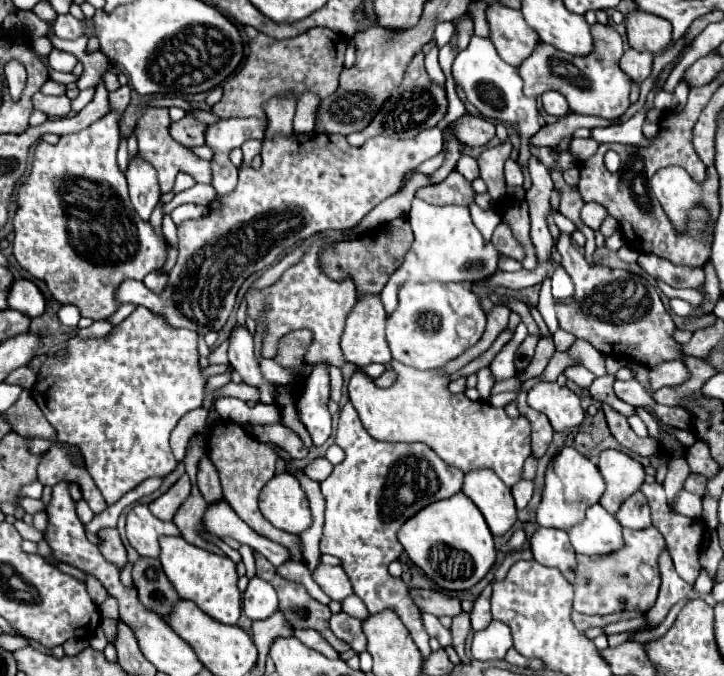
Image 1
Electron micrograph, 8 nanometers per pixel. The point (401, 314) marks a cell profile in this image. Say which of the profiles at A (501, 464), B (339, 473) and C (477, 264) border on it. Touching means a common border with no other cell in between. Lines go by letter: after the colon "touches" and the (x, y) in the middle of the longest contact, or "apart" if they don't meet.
A: touches (413, 367)
B: apart
C: touches (425, 280)

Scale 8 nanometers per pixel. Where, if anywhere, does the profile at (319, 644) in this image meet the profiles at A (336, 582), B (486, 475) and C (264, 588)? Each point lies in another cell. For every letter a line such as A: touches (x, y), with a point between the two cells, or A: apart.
A: apart
B: apart
C: apart

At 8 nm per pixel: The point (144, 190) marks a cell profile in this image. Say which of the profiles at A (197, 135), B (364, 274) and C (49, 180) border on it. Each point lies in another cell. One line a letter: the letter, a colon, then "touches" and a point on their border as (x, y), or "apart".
A: apart
B: apart
C: touches (131, 203)

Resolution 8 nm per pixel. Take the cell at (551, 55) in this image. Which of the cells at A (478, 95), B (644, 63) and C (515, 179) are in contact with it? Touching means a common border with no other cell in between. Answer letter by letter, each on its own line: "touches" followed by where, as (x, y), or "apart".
A: touches (523, 85)
B: touches (622, 70)
C: apart

